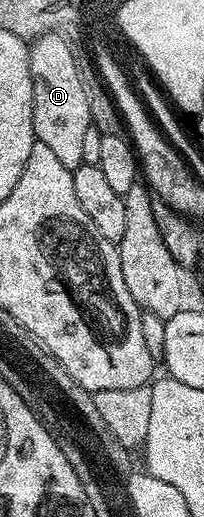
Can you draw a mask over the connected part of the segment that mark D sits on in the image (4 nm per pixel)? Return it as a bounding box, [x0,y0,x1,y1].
[29,33,93,171]

